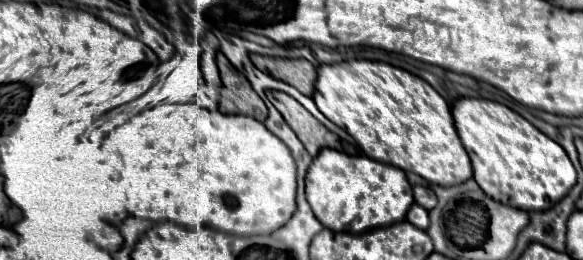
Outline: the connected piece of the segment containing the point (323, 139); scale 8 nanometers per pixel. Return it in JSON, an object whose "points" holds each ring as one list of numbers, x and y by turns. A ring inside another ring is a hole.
{"points":[[268,92,268,100,284,116,288,126,296,132,310,156,316,156,322,148,340,148,340,138,322,126,300,102,284,92]]}

